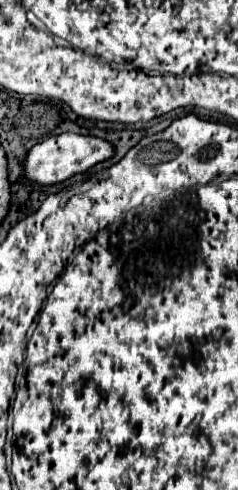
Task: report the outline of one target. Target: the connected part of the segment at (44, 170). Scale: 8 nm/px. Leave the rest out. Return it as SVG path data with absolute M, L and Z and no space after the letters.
M81 134L51 136L51 138L39 142L37 146L33 146L33 150L29 150L29 154L25 154L25 178L29 178L29 182L47 184L47 186L59 184L79 172L85 172L87 168L95 166L97 162L111 158L111 156L113 156L111 144L101 138L81 136Z

